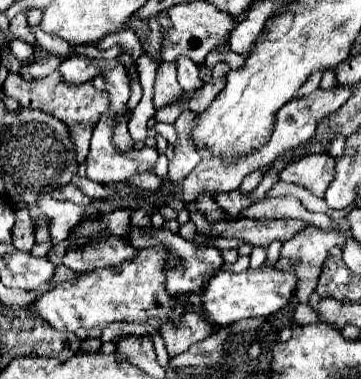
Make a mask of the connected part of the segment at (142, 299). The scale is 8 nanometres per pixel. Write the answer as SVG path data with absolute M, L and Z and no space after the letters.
M143 249L133 259L115 267L99 267L97 271L85 271L71 281L61 281L53 289L37 295L31 303L31 313L47 321L57 331L77 331L81 327L105 327L111 321L125 323L149 323L153 329L161 321L175 321L183 307L165 291L163 269L173 261L167 249Z

